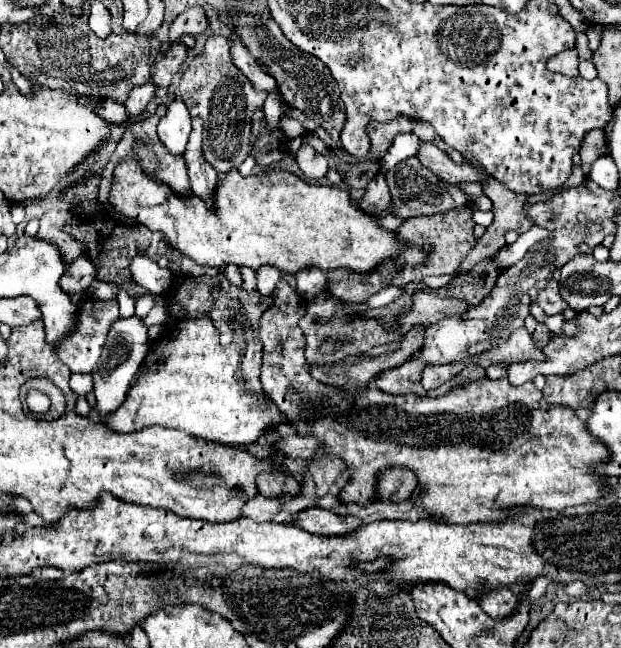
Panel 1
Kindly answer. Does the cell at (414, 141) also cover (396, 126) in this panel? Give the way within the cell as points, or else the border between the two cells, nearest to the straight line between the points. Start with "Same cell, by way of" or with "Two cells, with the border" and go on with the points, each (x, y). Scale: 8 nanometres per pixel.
Two cells, with the border (380, 162), (380, 160), (383, 159), (383, 157), (387, 154), (387, 151), (389, 150), (389, 147), (391, 146), (393, 139), (399, 133), (412, 132)

